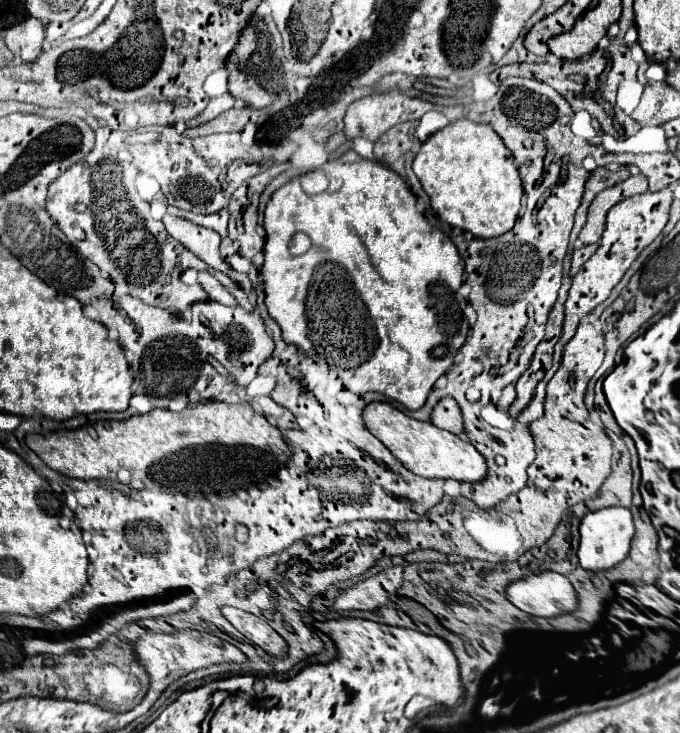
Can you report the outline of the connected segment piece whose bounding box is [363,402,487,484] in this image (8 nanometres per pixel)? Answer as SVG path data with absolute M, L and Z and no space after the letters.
M371 402L363 410L365 426L373 436L377 436L395 456L417 476L423 478L453 478L459 482L479 482L487 478L487 462L479 450L453 432L441 430L431 422L419 422L409 418L401 410L393 408L389 402Z

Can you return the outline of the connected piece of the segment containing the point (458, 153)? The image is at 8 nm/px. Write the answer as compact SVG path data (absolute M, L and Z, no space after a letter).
M457 120L445 126L443 130L429 136L427 142L423 142L419 154L413 160L413 172L417 174L427 196L431 198L431 208L437 212L441 222L459 226L461 230L471 232L475 238L495 238L515 226L523 196L521 178L513 162L511 150L503 144L499 134L491 126L471 120Z

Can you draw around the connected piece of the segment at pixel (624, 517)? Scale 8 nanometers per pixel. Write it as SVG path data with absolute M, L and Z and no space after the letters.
M603 508L589 512L581 526L581 544L579 544L579 566L589 572L605 572L621 564L629 554L629 544L635 534L633 514L629 508Z

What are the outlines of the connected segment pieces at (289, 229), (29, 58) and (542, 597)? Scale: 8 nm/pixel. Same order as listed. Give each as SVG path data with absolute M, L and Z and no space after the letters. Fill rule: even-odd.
M349 150L341 158L329 160L327 164L323 164L323 172L329 180L329 188L325 192L321 192L317 196L309 196L303 192L299 178L293 178L289 184L279 188L271 196L271 200L265 208L267 238L265 238L265 250L263 250L265 264L261 268L261 276L265 280L267 312L279 324L279 328L283 332L283 340L287 344L295 344L317 364L327 364L329 370L333 370L341 378L341 382L347 390L351 390L355 394L379 392L391 400L401 402L409 410L419 410L425 404L429 392L433 390L433 384L437 382L437 378L443 376L449 370L449 366L453 364L453 358L455 358L457 350L463 346L467 332L469 332L469 324L467 324L467 316L465 316L467 300L457 292L463 284L465 262L459 256L455 244L441 230L433 228L423 218L423 214L417 210L415 198L407 190L407 184L403 182L403 178L397 172L393 172L391 168L387 168L385 164L367 160L367 158L359 156L355 150ZM305 252L307 252L305 256L297 256ZM437 348L445 348L443 354L437 354Z
M29 16L21 24L7 28L5 44L13 56L21 58L23 62L33 62L41 54L43 38L45 38L43 24L37 18Z
M541 572L513 582L507 588L507 598L529 616L541 618L571 614L579 606L569 578L557 572Z

